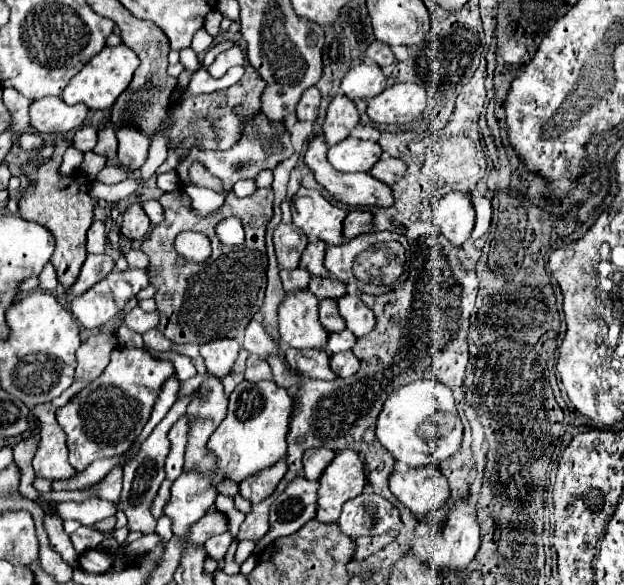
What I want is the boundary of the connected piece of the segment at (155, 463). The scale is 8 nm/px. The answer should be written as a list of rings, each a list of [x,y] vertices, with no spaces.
[[[184,397],[180,401],[176,401],[172,405],[172,409],[168,411],[168,415],[154,427],[154,431],[150,433],[150,437],[142,443],[140,447],[140,453],[136,455],[134,461],[130,461],[126,467],[124,467],[124,487],[122,487],[122,493],[120,493],[120,501],[116,503],[118,511],[124,511],[124,515],[128,517],[128,529],[130,531],[140,531],[142,535],[148,535],[148,533],[154,533],[154,527],[156,527],[156,519],[152,517],[150,513],[150,507],[152,507],[152,501],[154,497],[158,495],[158,489],[162,485],[162,481],[166,479],[166,471],[164,471],[164,463],[166,463],[166,457],[170,453],[170,441],[168,441],[168,431],[170,427],[176,423],[176,419],[184,413],[186,405],[188,405],[190,397]]]

